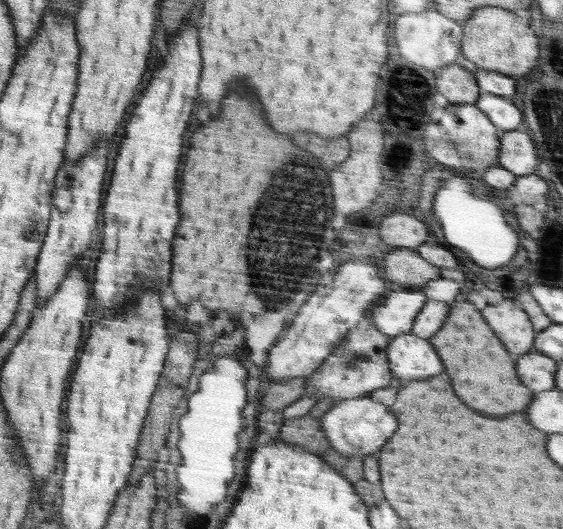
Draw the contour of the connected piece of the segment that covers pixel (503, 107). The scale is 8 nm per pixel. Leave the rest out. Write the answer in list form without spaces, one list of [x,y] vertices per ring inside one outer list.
[[[479,89],[479,99],[476,107],[486,114],[486,117],[498,127],[502,133],[516,130],[522,121],[519,109],[506,101],[502,96],[490,94]]]

